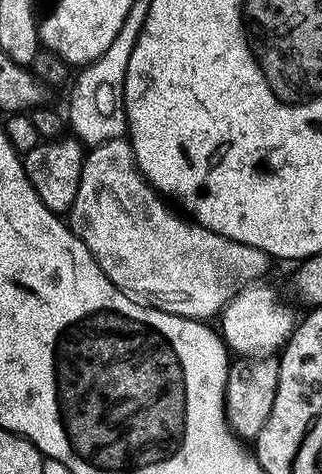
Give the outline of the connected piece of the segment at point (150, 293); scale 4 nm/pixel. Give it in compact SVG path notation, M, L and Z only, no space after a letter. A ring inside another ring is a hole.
M121 137L95 146L87 153L68 225L73 234L84 240L88 252L92 252L96 264L100 264L112 284L125 290L130 297L176 316L210 320L213 314L214 317L221 315L224 307L244 287L267 277L266 269L272 265L272 259L263 250L252 248L252 244L228 240L228 236L220 236L183 216L177 209L170 209L174 209L171 203L140 172L129 141Z

